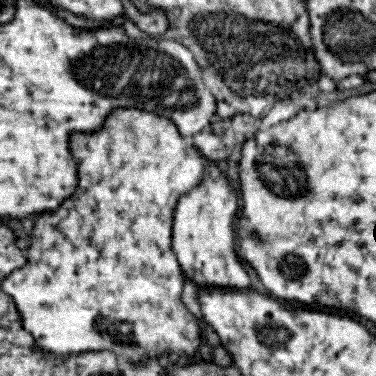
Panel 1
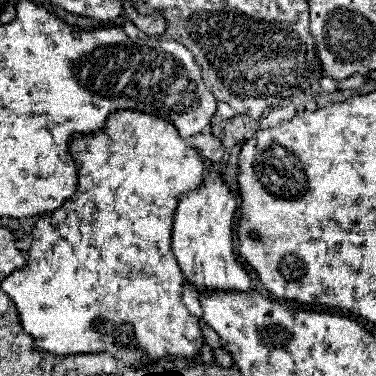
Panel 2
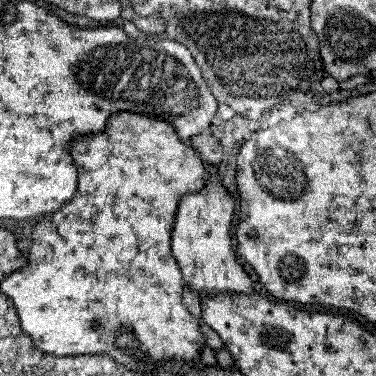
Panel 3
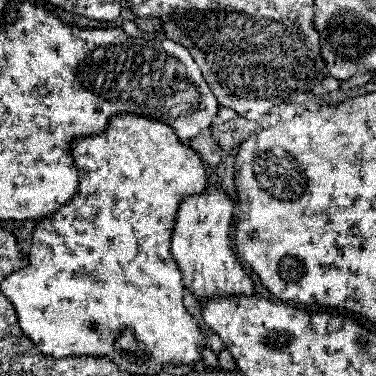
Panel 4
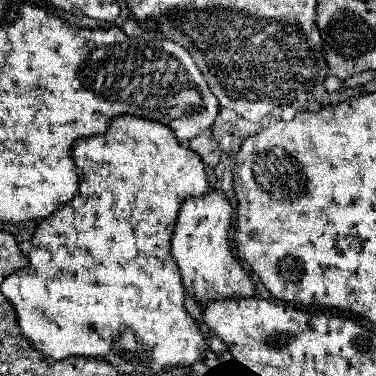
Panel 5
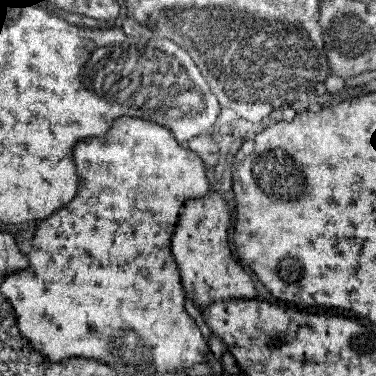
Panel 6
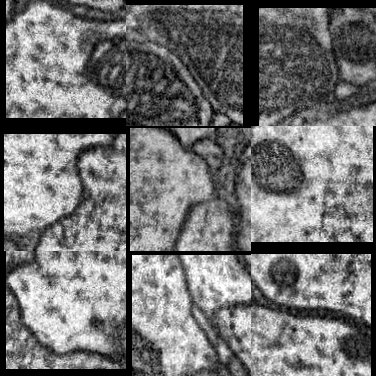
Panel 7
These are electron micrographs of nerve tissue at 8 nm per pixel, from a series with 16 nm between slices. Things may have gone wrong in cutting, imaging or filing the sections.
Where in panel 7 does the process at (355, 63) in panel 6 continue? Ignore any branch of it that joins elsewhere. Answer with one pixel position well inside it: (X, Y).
(368, 47)

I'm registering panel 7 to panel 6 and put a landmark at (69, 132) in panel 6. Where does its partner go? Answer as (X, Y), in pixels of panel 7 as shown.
(73, 140)

